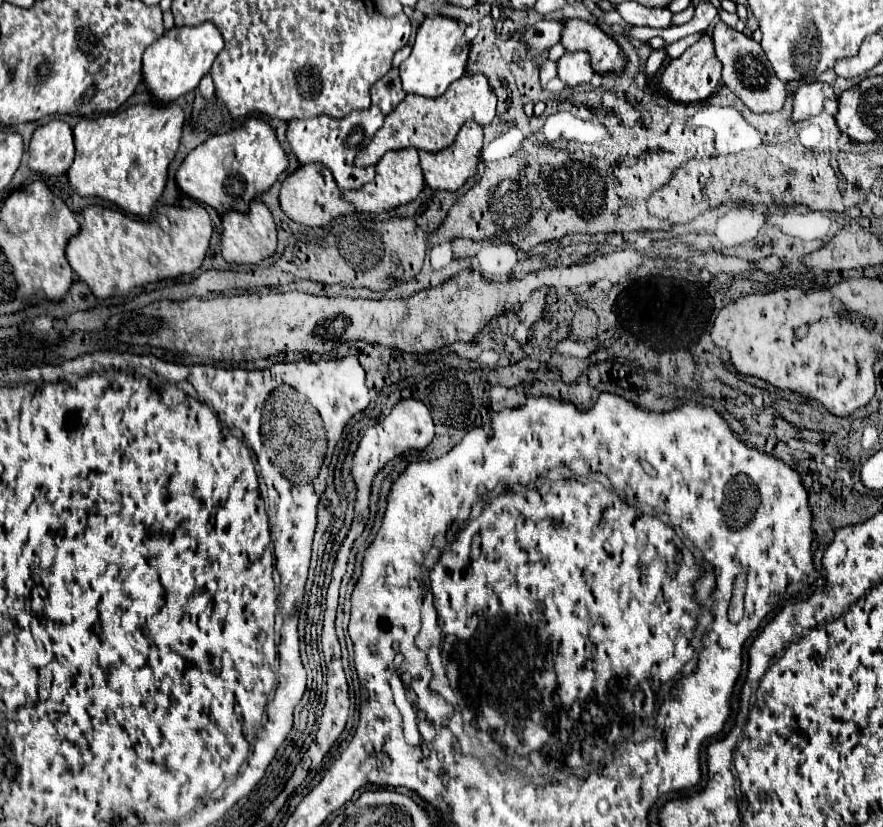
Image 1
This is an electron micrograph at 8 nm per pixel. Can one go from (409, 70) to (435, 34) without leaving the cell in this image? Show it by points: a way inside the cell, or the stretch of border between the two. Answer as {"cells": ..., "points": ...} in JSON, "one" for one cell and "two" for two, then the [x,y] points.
{"cells":"one","points":[[416,70]]}

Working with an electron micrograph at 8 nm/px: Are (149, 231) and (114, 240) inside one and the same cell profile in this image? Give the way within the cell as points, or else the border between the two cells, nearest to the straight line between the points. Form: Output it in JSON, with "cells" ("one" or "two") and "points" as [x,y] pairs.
{"cells":"one","points":[[120,238]]}

